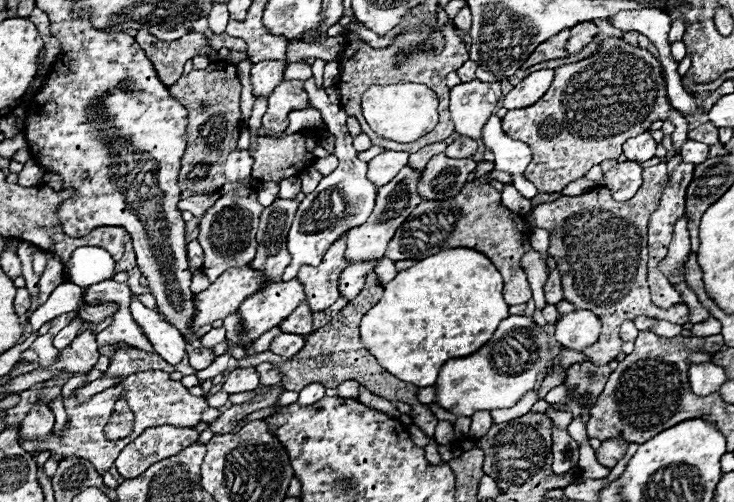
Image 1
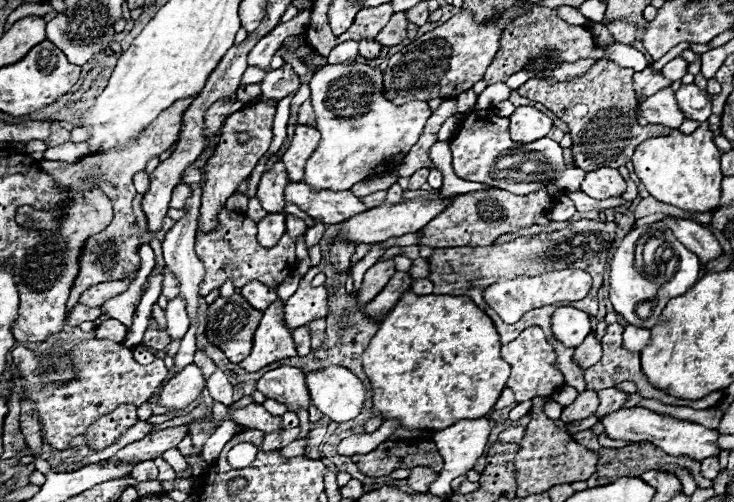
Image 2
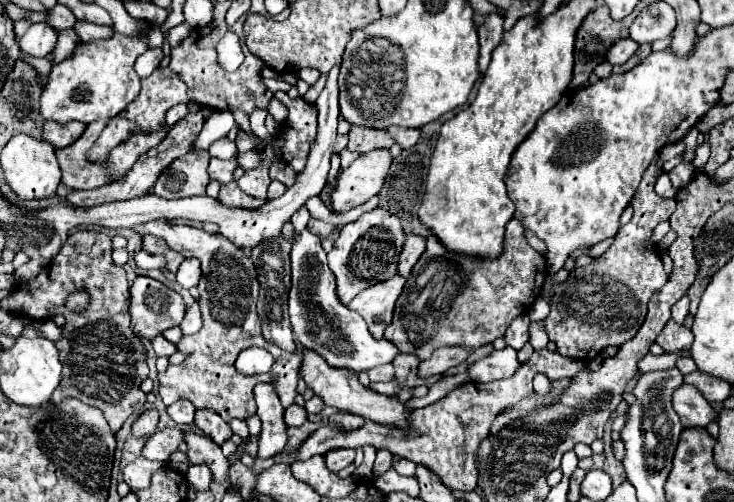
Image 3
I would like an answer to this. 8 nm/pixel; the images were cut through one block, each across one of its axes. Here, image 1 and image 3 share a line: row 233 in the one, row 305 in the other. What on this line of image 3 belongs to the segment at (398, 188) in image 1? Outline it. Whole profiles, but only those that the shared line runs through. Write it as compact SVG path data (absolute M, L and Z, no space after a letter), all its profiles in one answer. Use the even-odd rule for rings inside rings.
M396 274L384 282L378 282L366 290L362 290L348 308L356 310L368 324L374 338L382 338L386 326L392 322L392 312L398 296L402 294L406 278Z

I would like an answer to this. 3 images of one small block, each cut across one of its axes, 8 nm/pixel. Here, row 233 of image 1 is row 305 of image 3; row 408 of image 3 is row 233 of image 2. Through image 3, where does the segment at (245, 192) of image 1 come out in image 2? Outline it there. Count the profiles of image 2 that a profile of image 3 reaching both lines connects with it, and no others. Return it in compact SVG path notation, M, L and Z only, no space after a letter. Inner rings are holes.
M222 210L218 216L218 226L208 234L196 234L196 254L206 266L204 280L200 282L200 294L206 296L210 290L224 284L224 280L232 278L236 288L242 288L246 282L258 280L270 288L276 288L286 276L296 270L296 244L288 234L280 238L274 248L262 248L256 240L256 226L250 218L238 212Z

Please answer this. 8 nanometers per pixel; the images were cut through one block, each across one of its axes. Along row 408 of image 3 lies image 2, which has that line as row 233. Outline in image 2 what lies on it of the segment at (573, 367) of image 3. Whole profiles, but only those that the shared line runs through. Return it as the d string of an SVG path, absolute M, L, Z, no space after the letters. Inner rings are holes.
M488 188L480 192L468 192L454 198L454 202L440 212L422 232L418 244L426 244L432 248L454 248L454 246L490 246L502 234L516 232L520 228L532 226L534 218L544 216L552 210L554 200L546 194L546 188L516 196L506 190Z

